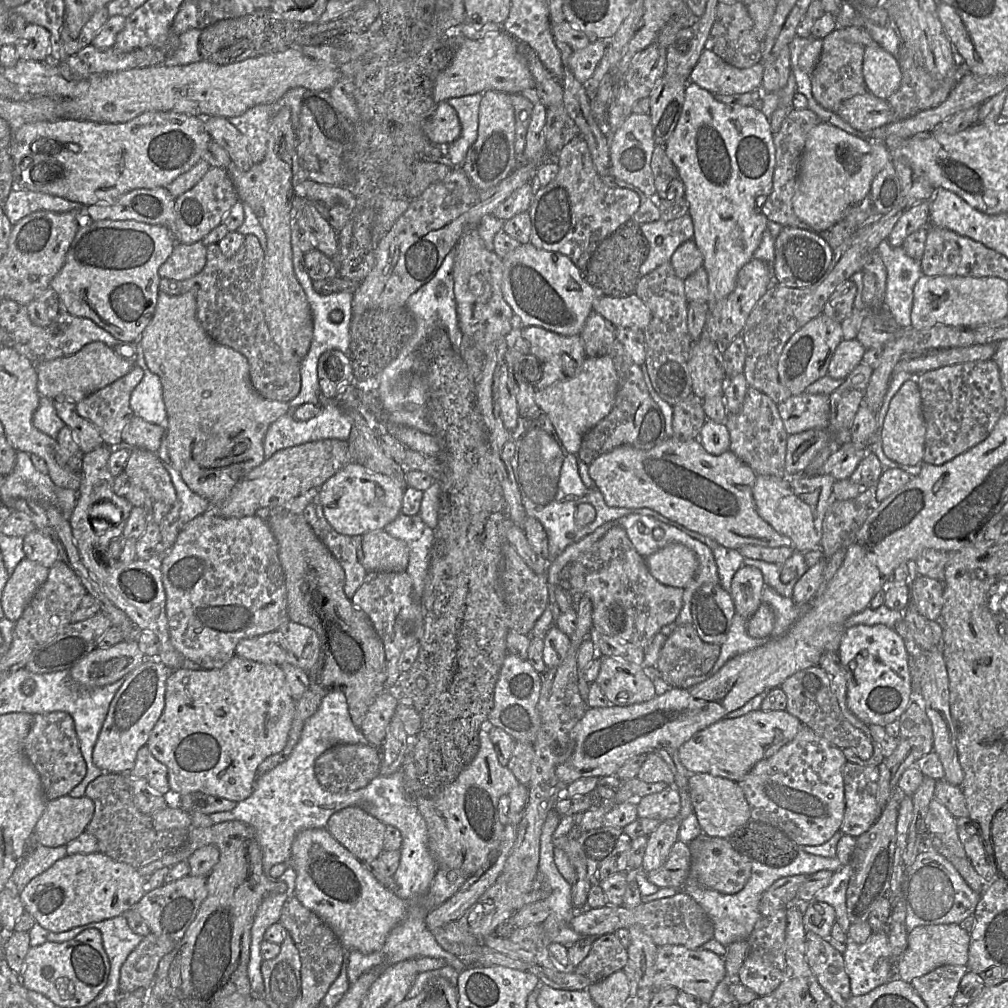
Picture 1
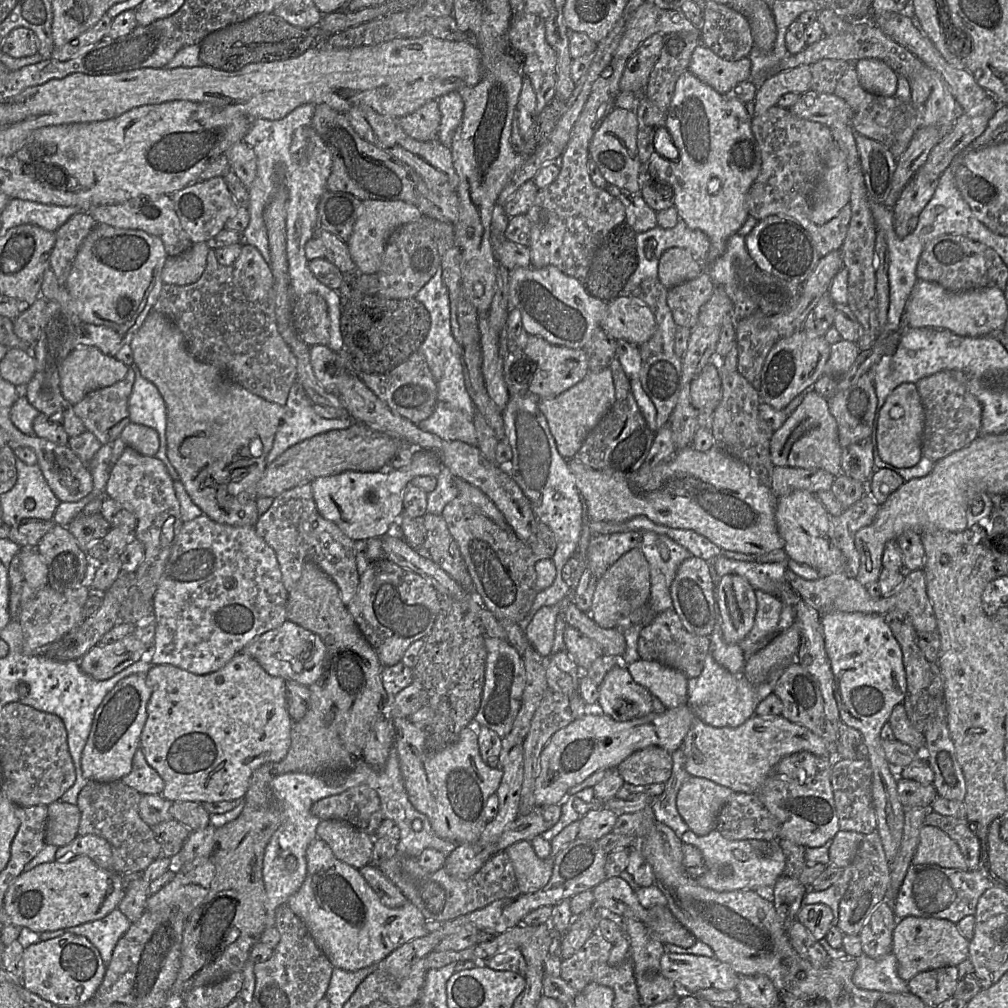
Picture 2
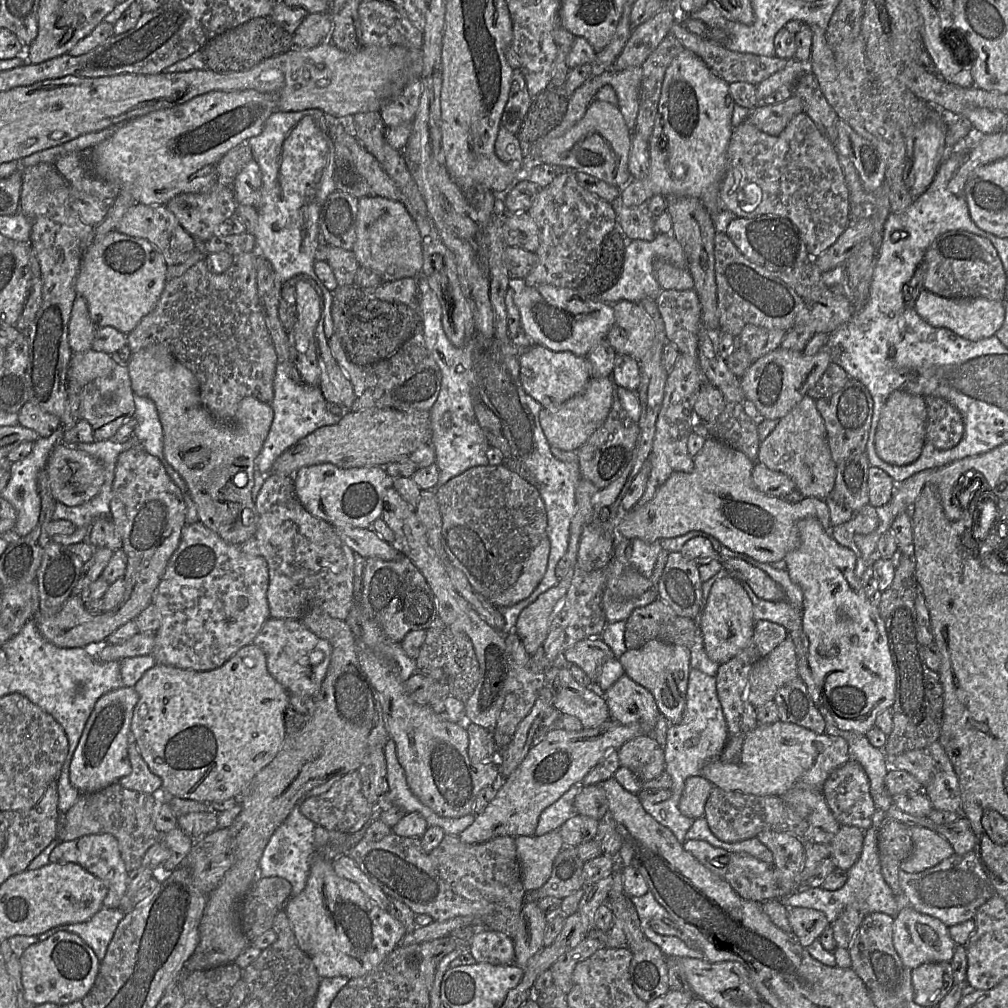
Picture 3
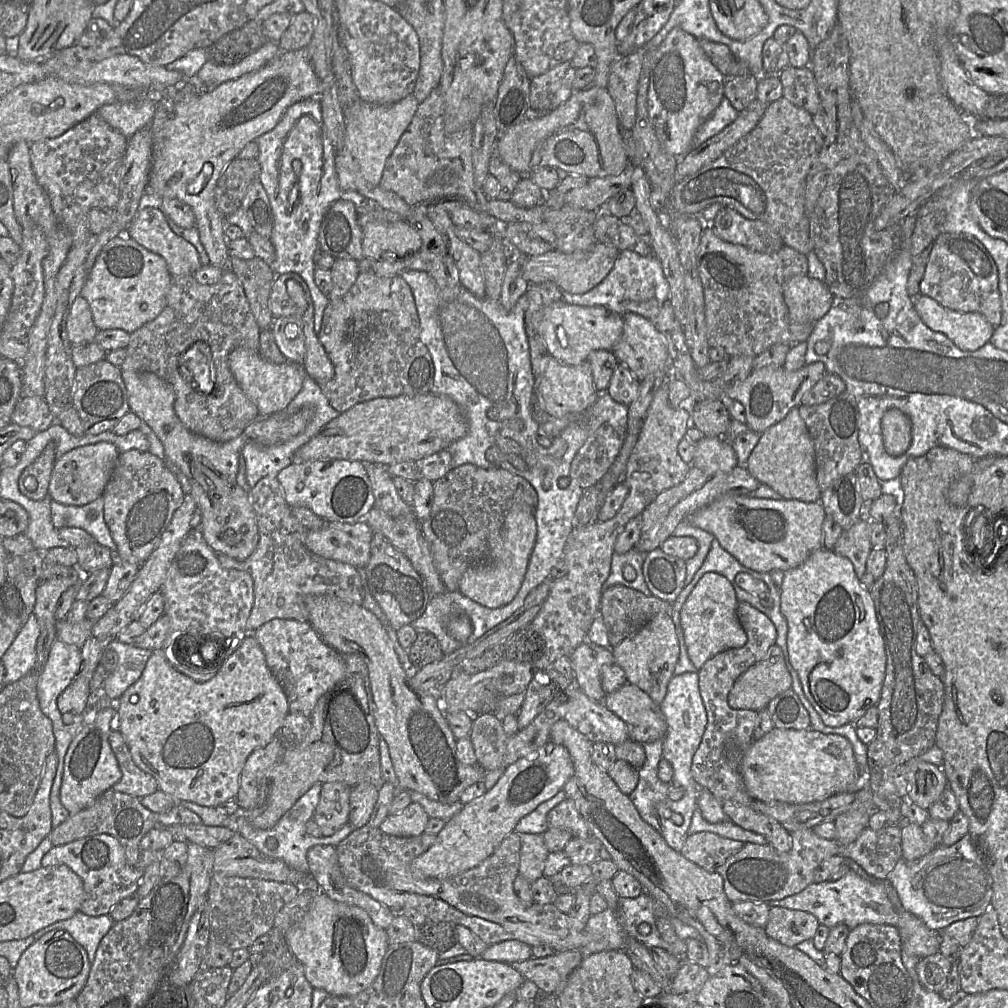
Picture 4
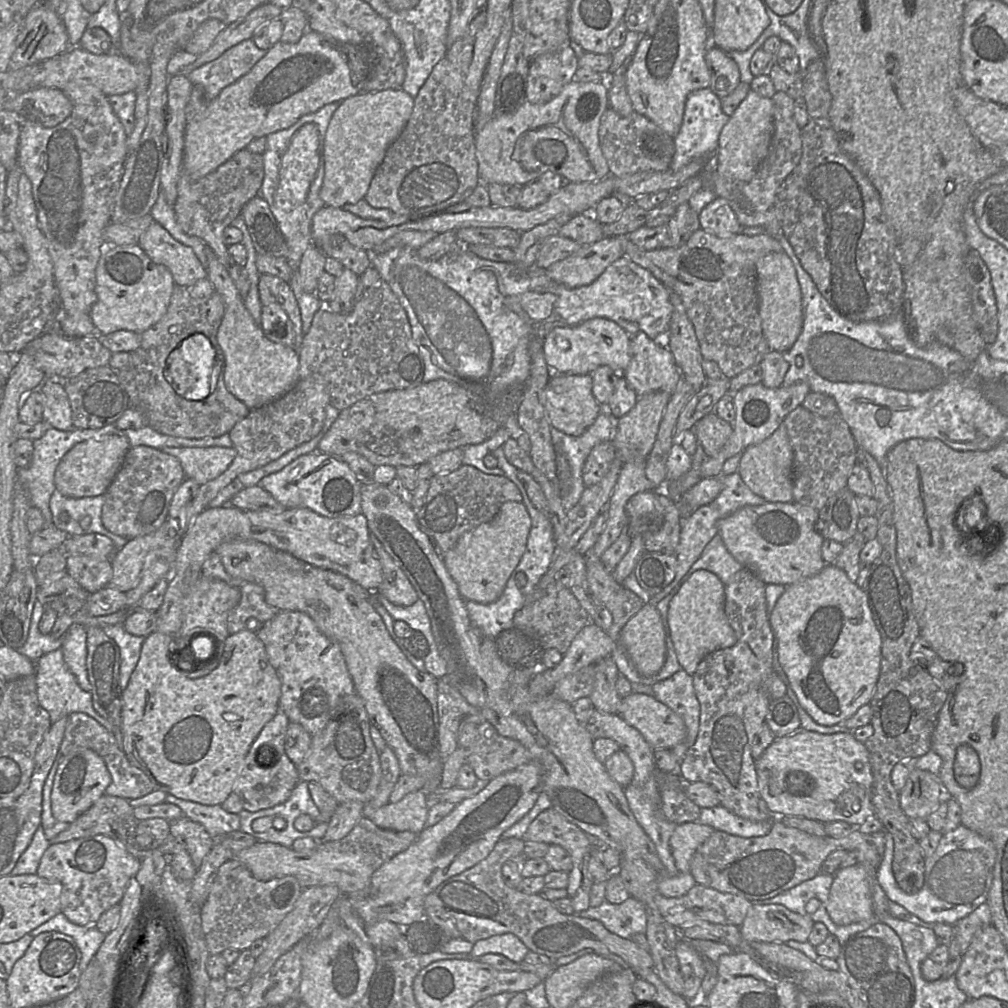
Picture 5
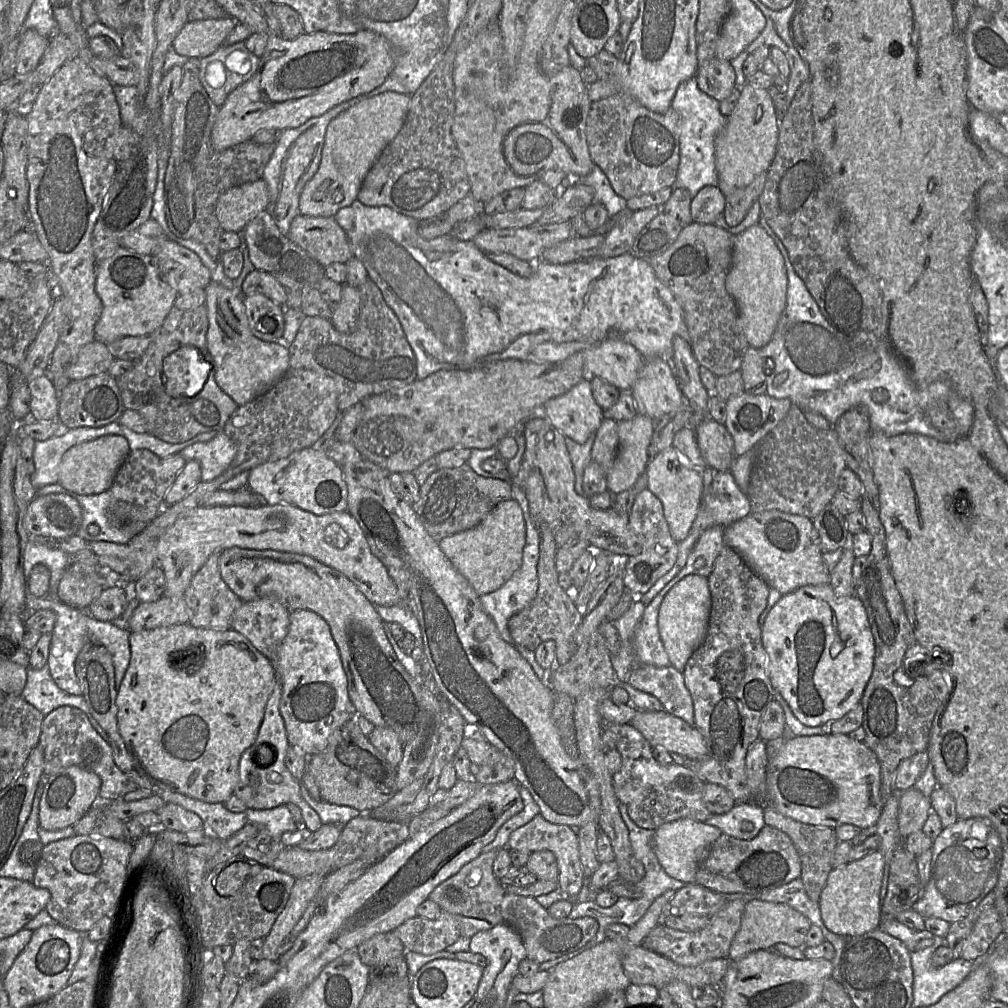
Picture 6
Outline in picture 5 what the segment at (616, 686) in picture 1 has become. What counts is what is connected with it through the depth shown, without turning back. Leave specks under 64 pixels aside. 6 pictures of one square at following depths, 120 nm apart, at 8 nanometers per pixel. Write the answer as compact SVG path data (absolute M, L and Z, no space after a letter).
M631 692L622 698L620 716L636 728L654 749L672 749L683 742L687 735L687 727L683 718L654 696Z

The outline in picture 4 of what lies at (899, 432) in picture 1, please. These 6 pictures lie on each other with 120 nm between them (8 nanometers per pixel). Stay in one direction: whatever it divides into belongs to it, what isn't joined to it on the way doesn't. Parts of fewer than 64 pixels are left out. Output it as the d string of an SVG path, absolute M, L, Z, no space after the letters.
M897 408L888 409L881 422L882 440L886 452L891 456L905 454L911 444L911 421Z

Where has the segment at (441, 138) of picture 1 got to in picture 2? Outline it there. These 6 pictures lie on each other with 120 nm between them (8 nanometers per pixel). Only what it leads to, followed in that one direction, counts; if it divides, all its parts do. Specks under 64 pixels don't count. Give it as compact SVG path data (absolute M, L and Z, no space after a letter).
M430 100L413 113L399 118L406 134L420 141L437 140L440 121L437 100Z

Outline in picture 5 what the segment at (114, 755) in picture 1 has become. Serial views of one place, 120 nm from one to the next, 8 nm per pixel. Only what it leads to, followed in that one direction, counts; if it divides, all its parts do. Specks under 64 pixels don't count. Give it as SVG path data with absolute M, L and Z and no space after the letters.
M77 747L64 755L58 765L51 792L52 814L60 822L72 823L86 812L111 783L111 775L101 756L91 749Z

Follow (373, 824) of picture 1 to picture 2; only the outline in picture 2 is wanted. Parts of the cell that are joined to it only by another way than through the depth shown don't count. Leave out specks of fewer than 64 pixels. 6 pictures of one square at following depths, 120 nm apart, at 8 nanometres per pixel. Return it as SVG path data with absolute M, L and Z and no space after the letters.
M323 820L316 828L316 836L327 843L340 861L361 869L371 863L375 835L369 835L348 822Z

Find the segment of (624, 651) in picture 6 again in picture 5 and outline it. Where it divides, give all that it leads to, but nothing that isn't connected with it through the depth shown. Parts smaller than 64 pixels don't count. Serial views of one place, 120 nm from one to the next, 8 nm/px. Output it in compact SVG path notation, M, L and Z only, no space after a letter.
M681 669L671 677L654 683L652 689L654 697L680 715L686 724L685 740L671 749L682 763L699 732L700 703L693 686L693 676Z

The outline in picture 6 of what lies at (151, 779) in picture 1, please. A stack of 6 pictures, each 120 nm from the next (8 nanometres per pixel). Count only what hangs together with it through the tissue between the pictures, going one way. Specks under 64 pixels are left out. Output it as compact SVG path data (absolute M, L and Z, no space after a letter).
M61 706L46 715L42 722L39 744L44 750L43 774L52 776L70 766L78 766L87 771L92 771L101 779L99 801L122 799L128 792L139 788L115 764L109 742L99 735L87 715L76 707Z

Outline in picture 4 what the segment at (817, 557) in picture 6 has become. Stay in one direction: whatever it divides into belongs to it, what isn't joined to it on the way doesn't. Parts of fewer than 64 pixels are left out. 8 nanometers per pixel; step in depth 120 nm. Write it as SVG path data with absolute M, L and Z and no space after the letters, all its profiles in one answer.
M726 494L692 513L686 520L713 534L721 547L743 566L757 572L774 569L785 572L801 565L814 551L822 548L825 517L825 510L818 501Z

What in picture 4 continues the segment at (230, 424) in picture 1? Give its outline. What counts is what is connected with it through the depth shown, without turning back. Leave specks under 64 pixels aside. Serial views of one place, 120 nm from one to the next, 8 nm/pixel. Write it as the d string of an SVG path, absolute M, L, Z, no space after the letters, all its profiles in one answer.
M122 372L130 411L135 413L158 436L166 457L177 465L187 477L187 492L191 494L201 513L200 533L217 554L238 561L247 559L259 541L256 514L248 488L237 483L239 459L249 441L242 433L227 442L216 442L189 431L174 410L175 391L171 384L152 372Z

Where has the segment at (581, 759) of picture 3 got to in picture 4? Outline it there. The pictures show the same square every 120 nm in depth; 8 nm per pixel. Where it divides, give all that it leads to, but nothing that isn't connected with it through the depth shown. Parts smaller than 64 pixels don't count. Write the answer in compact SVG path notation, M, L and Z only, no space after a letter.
M548 741L528 756L509 765L497 783L483 796L465 804L436 835L431 847L411 862L419 874L444 879L467 871L488 858L521 818L560 792L574 774L569 751Z

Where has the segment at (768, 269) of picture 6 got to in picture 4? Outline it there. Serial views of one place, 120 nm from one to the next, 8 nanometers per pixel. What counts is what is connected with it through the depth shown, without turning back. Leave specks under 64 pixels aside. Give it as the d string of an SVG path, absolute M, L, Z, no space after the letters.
M795 275L783 285L783 294L793 322L820 320L830 309L834 296L824 281L808 275Z

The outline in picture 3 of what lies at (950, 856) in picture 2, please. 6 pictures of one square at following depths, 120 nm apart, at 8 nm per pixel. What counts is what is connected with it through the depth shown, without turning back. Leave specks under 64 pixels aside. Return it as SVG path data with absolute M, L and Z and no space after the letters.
M911 826L909 834L913 849L911 854L900 863L900 869L907 873L922 872L955 854L948 840L934 830Z

